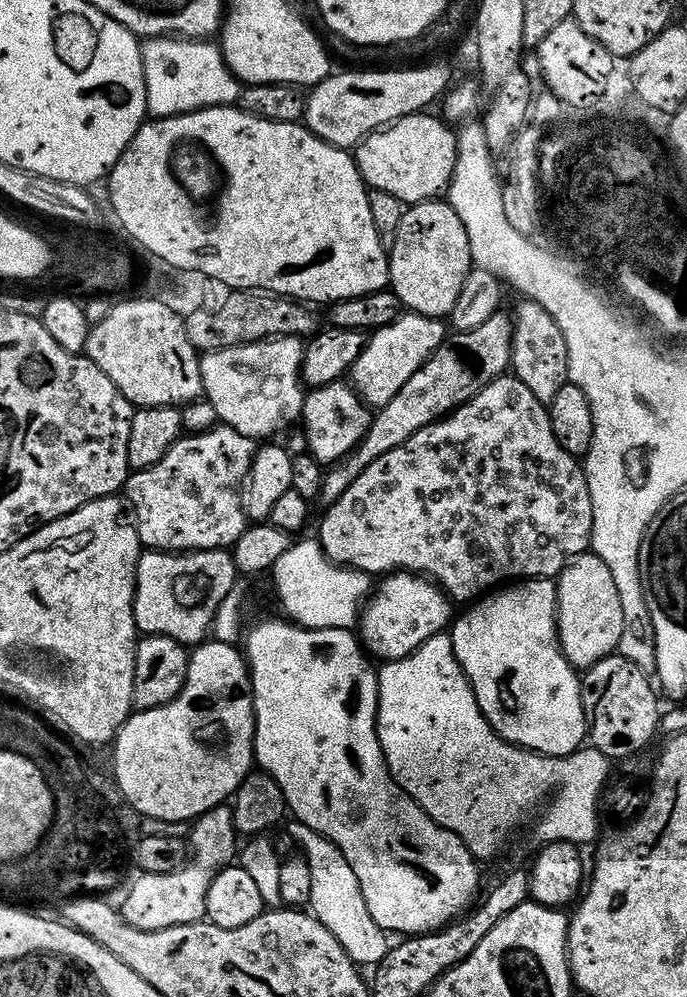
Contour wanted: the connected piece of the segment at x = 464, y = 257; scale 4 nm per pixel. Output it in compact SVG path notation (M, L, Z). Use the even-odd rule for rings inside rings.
M447 199L420 200L405 207L388 252L388 282L391 292L407 311L447 317L473 267L466 226L462 226L462 218L458 218Z

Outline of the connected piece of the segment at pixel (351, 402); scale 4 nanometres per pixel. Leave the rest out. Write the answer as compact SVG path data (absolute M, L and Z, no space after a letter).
M341 378L334 382L326 382L326 386L308 388L304 394L304 405L300 411L300 420L304 424L304 440L308 443L307 451L321 466L331 466L340 461L346 455L355 450L356 444L362 442L363 436L367 434L371 426L373 409L360 399L359 392L352 387L347 379Z

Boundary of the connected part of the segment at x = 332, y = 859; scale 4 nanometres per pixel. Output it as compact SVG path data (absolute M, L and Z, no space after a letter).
M289 819L285 826L289 836L300 844L301 853L310 868L311 890L308 906L312 915L334 934L334 938L337 938L339 944L346 950L347 956L357 965L378 964L388 952L390 942L384 930L374 922L370 912L366 910L366 902L362 897L361 887L358 886L357 875L342 852L324 835L318 834L300 820Z

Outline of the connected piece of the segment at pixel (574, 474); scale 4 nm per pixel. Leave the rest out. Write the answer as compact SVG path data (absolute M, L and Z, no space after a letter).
M503 374L491 380L464 404L456 406L443 418L418 429L397 448L371 462L354 478L353 484L325 509L324 514L320 520L318 539L320 548L332 563L355 568L357 572L365 574L373 574L372 572L387 574L397 570L423 574L435 580L456 602L472 599L475 601L489 590L517 578L555 578L560 575L560 571L569 560L589 551L592 542L590 490L581 461L566 450L562 450L558 438L554 438L546 405L538 402L538 398L530 394L530 389L515 374Z

